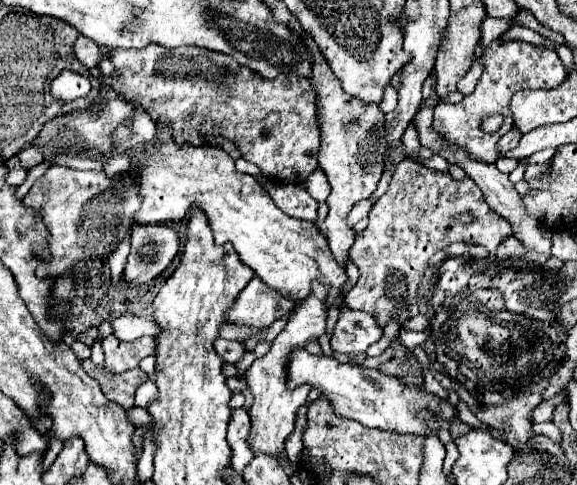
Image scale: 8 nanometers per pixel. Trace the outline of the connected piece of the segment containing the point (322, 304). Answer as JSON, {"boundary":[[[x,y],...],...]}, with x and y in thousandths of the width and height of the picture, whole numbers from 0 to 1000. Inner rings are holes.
{"boundary":[[[544,581],[537,606],[510,627],[510,639],[503,643],[492,680],[475,697],[464,730],[454,734],[454,738],[444,738],[440,751],[426,763],[426,788],[430,788],[433,808],[440,816],[440,829],[430,845],[430,854],[437,862],[433,920],[444,936],[464,932],[468,940],[478,944],[482,932],[492,932],[492,907],[510,887],[513,841],[530,829],[534,808],[537,808],[537,792],[523,792],[523,796],[503,804],[496,796],[496,788],[499,788],[499,746],[503,746],[506,722],[530,718],[530,709],[537,701],[551,701],[565,685],[565,652],[568,652],[565,614],[568,614],[568,602],[572,602],[572,594],[565,594],[565,586]]]}

